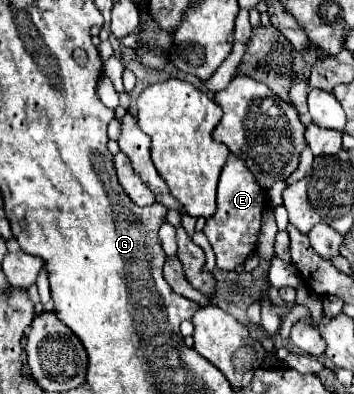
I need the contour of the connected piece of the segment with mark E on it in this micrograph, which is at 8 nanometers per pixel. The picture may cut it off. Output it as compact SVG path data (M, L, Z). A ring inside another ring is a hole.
M230 153L228 161L220 173L218 209L210 219L206 219L206 227L204 227L204 235L208 237L208 241L216 253L218 269L232 271L238 263L244 263L250 253L254 253L264 207L266 207L264 189L256 183L254 175L246 169L244 161L238 155Z

